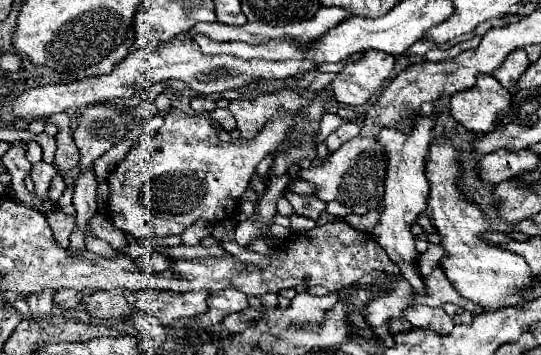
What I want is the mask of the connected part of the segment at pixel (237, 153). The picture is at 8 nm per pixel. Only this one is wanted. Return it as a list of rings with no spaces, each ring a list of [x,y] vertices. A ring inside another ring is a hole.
[[[176,107],[170,109],[168,117],[164,119],[164,125],[156,131],[154,137],[140,137],[140,141],[128,151],[128,155],[116,163],[116,167],[108,175],[108,187],[110,187],[110,221],[116,229],[122,229],[136,239],[154,239],[154,237],[166,237],[166,235],[180,235],[186,227],[196,223],[198,219],[218,223],[226,219],[238,199],[244,195],[244,191],[250,185],[250,177],[256,171],[256,165],[276,147],[280,147],[280,141],[286,137],[286,133],[292,131],[292,121],[298,113],[286,115],[280,113],[268,121],[268,127],[252,139],[252,141],[236,141],[226,143],[218,137],[216,129],[212,127],[210,119],[204,115],[188,115]]]

